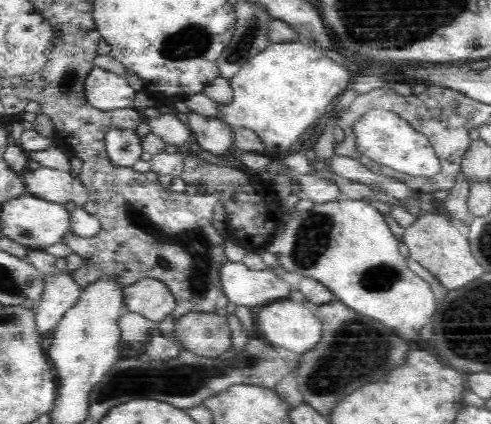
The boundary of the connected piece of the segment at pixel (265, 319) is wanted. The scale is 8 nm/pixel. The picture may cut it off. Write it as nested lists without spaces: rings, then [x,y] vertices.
[[[288,298],[262,305],[257,325],[267,341],[294,353],[306,353],[322,335],[322,322],[315,312]]]

